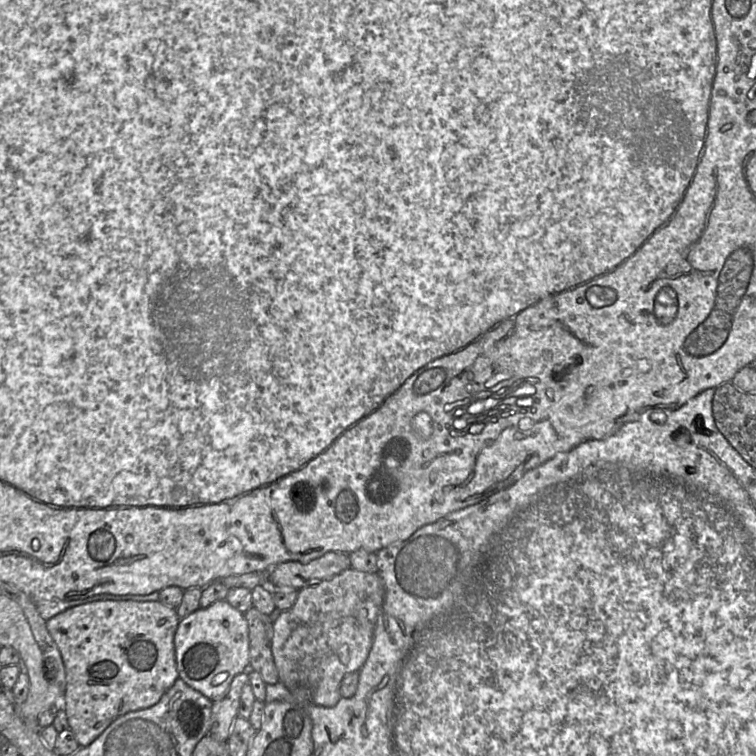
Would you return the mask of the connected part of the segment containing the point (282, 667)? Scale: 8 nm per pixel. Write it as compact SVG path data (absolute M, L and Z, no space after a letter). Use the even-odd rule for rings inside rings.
M346 569L328 579L298 590L294 605L281 611L273 622L271 651L283 683L302 705L333 707L342 698L340 684L347 673L359 671L372 646L374 628L381 612L385 589L377 573Z

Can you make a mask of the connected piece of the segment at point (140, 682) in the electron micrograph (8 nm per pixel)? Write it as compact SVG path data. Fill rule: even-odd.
M159 600L93 601L46 621L65 667L62 707L80 747L91 744L119 716L156 704L179 678L174 649L179 621L176 609Z

